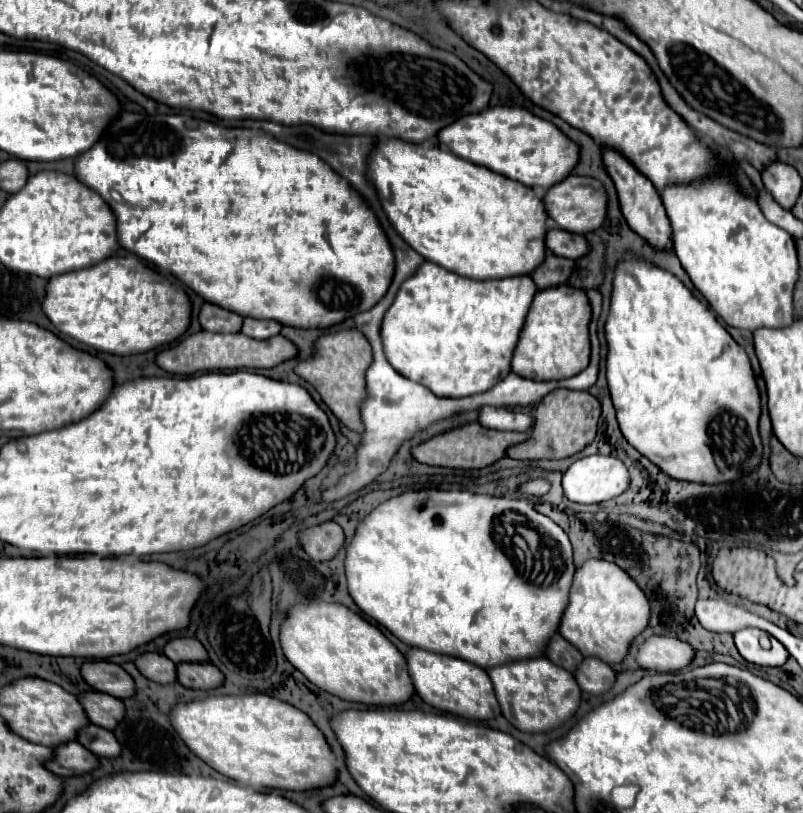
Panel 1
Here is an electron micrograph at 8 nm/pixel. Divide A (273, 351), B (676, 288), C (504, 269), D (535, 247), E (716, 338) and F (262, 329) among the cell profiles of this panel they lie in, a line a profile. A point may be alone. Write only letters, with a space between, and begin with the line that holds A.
A
B E
C D
F

